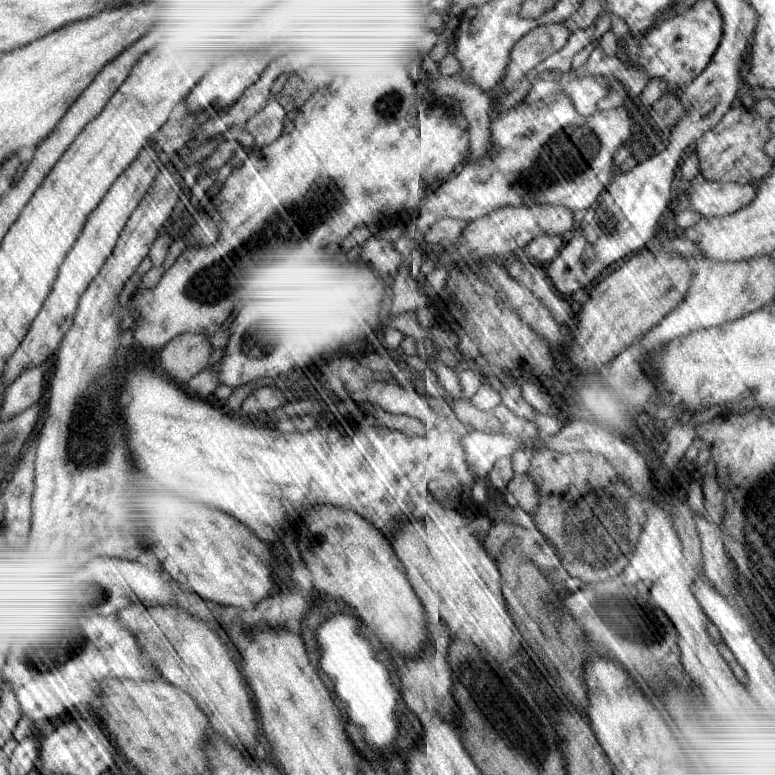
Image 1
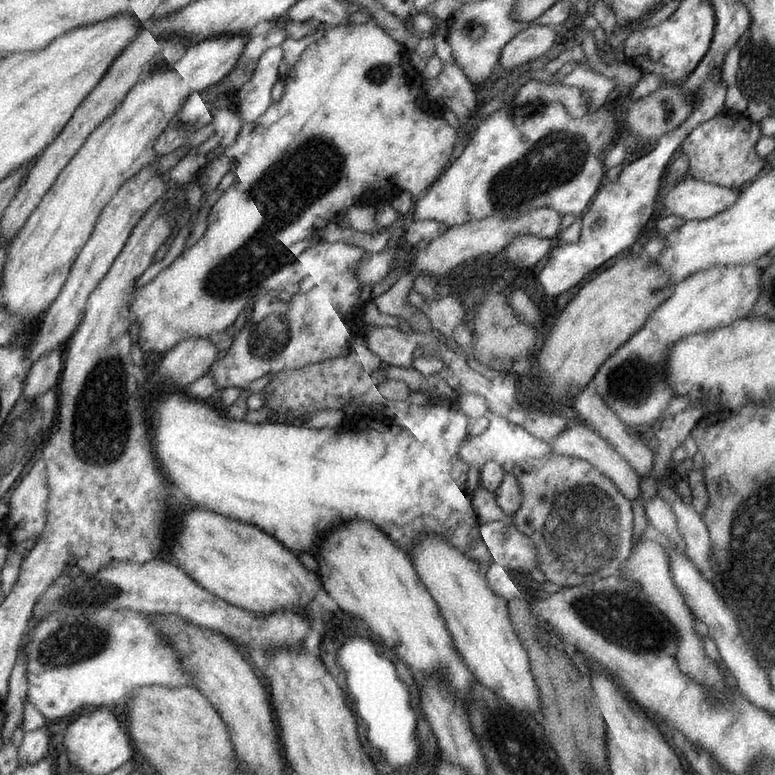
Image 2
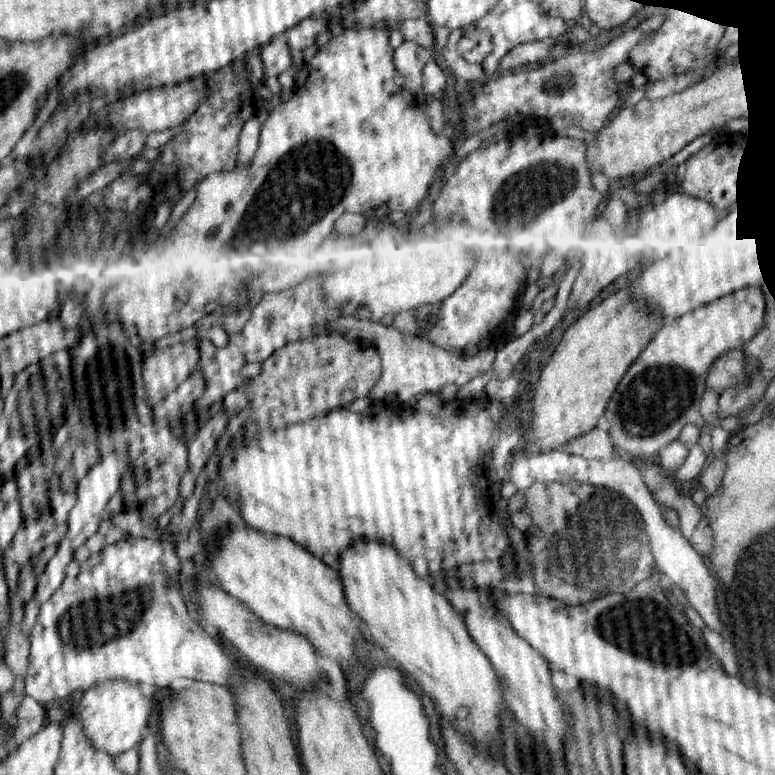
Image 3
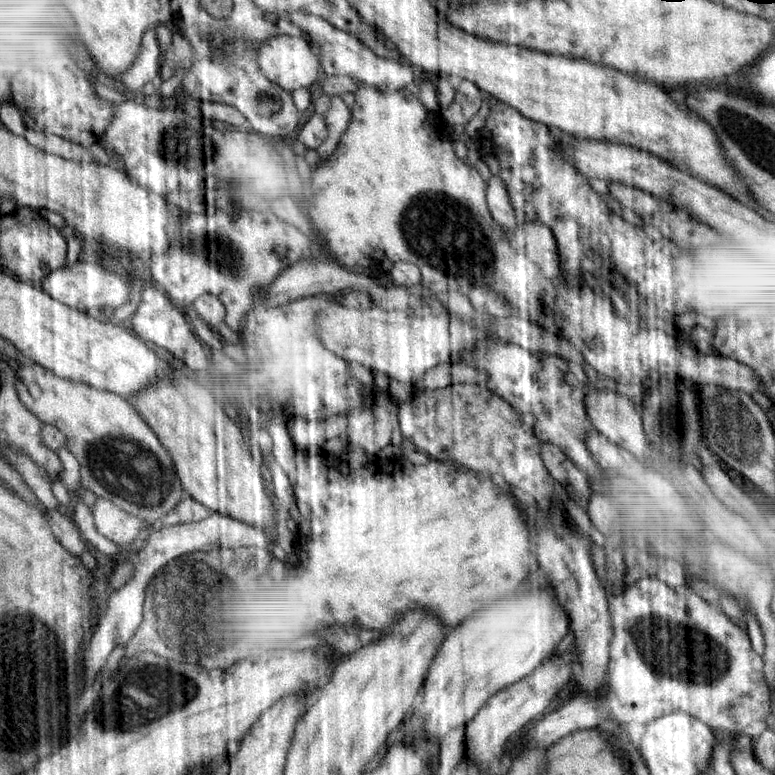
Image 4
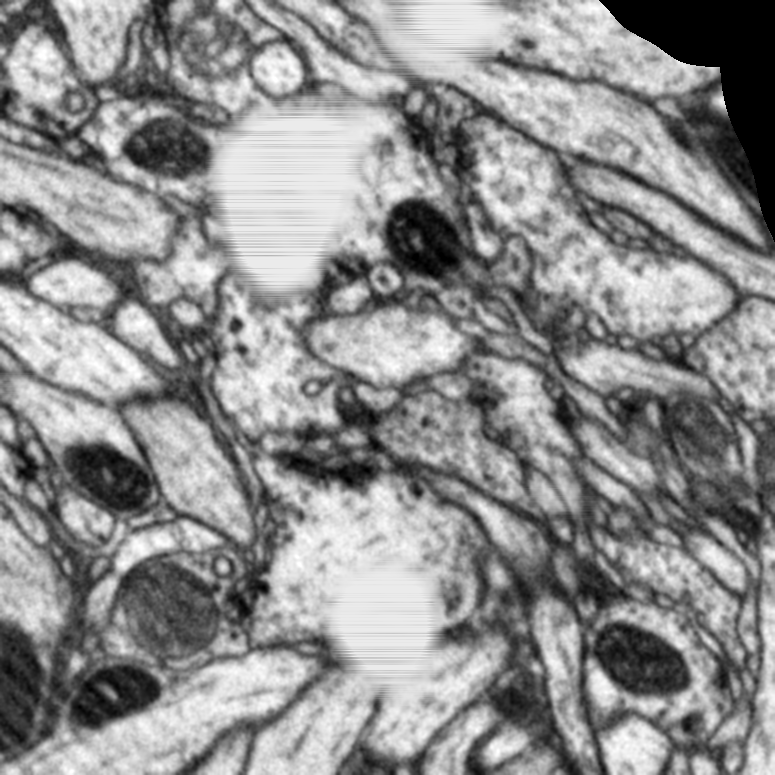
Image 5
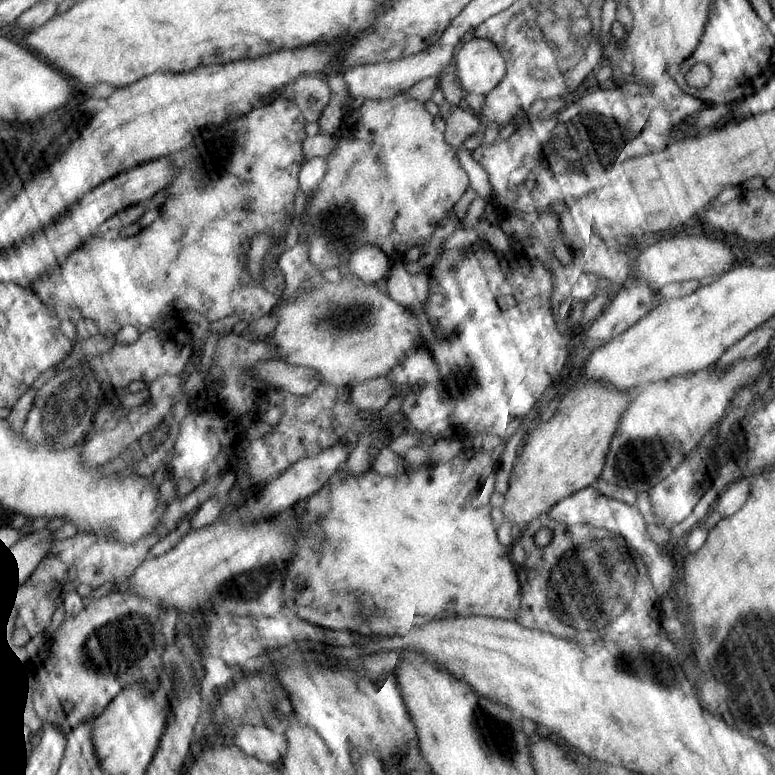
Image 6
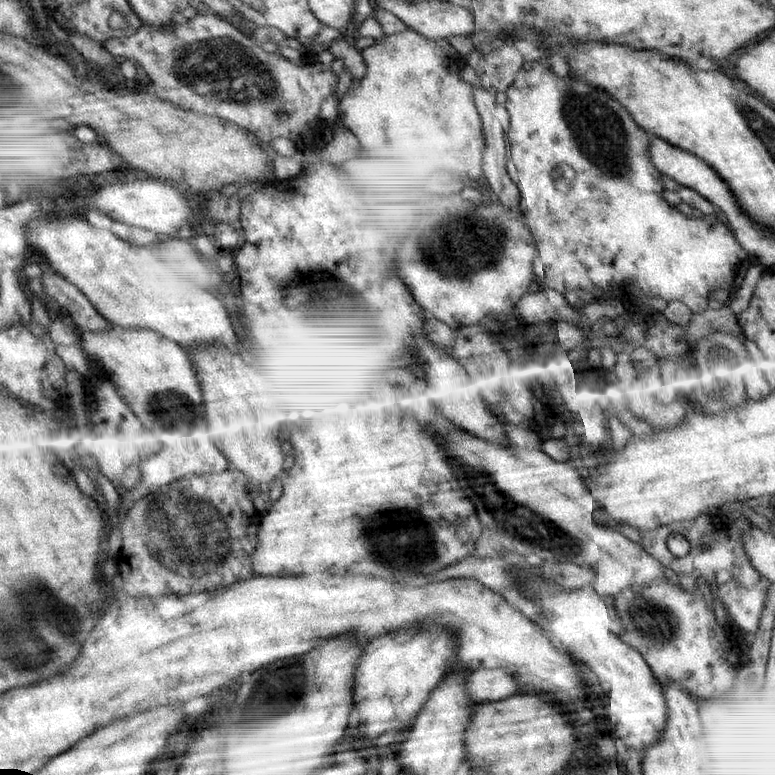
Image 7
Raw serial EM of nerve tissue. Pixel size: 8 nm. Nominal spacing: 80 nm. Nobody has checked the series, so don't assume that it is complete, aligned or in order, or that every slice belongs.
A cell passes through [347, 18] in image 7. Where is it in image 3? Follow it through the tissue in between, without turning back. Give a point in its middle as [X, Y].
[461, 0]

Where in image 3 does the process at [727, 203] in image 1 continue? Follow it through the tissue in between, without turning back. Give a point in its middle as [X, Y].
[679, 218]

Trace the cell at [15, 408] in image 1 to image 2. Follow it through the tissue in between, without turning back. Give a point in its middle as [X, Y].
[42, 376]

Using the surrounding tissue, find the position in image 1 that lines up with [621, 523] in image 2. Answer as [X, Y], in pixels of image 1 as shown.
[630, 521]

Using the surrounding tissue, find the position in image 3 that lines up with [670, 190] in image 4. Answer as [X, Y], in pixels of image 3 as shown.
[78, 151]

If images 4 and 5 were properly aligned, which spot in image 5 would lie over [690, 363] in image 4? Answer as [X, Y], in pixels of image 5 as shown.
[665, 378]

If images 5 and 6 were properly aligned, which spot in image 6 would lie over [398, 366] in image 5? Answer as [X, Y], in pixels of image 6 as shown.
[359, 357]

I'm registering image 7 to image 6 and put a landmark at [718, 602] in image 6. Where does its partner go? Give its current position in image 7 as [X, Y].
[59, 547]

